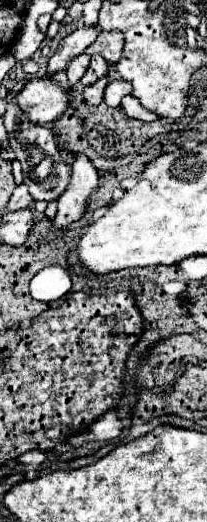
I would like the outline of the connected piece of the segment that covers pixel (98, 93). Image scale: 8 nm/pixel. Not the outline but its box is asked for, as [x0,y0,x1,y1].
[82,77,110,107]

